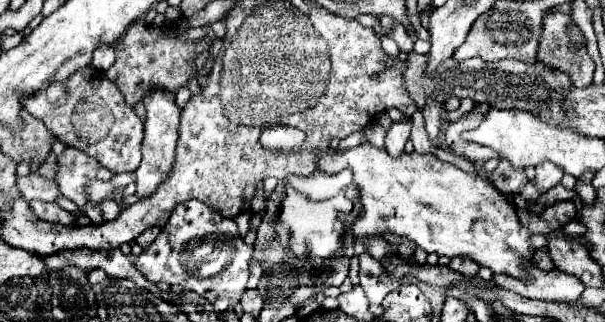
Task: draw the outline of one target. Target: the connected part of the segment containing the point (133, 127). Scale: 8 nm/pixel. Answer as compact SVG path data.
M92 65L82 67L82 71L76 71L64 83L52 83L34 95L24 95L22 107L44 121L50 133L64 145L84 151L114 173L134 171L140 165L144 123L124 101L116 85L110 83L106 75Z

